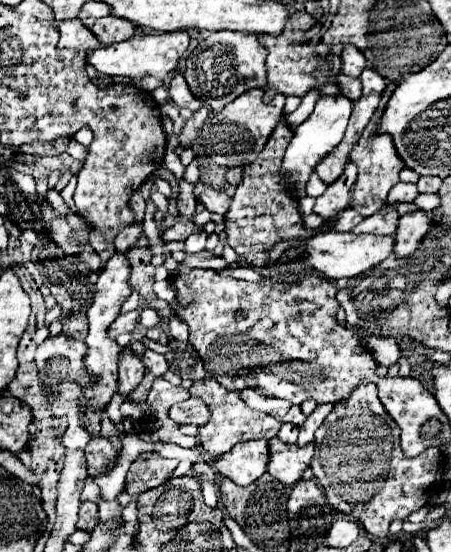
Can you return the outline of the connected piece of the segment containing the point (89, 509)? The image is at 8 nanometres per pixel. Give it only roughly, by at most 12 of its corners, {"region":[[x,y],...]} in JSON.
{"region":[[80,504],[78,522],[80,530],[90,532],[96,524],[96,504]]}

